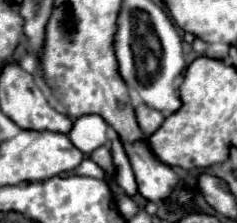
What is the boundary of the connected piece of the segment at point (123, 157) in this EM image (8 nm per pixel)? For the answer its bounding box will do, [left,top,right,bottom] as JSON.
[109,138,137,196]

